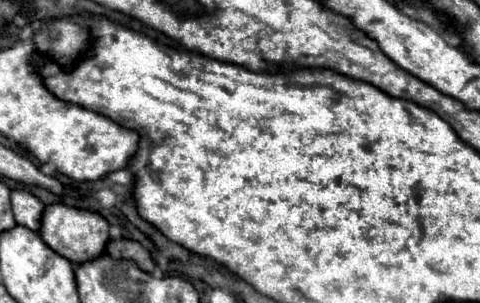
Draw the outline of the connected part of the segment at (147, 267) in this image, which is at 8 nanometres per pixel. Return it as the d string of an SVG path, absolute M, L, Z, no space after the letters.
M109 239L105 251L115 257L115 259L133 259L143 271L151 273L153 271L153 259L149 255L149 251L139 243L139 241L131 241L131 239Z

